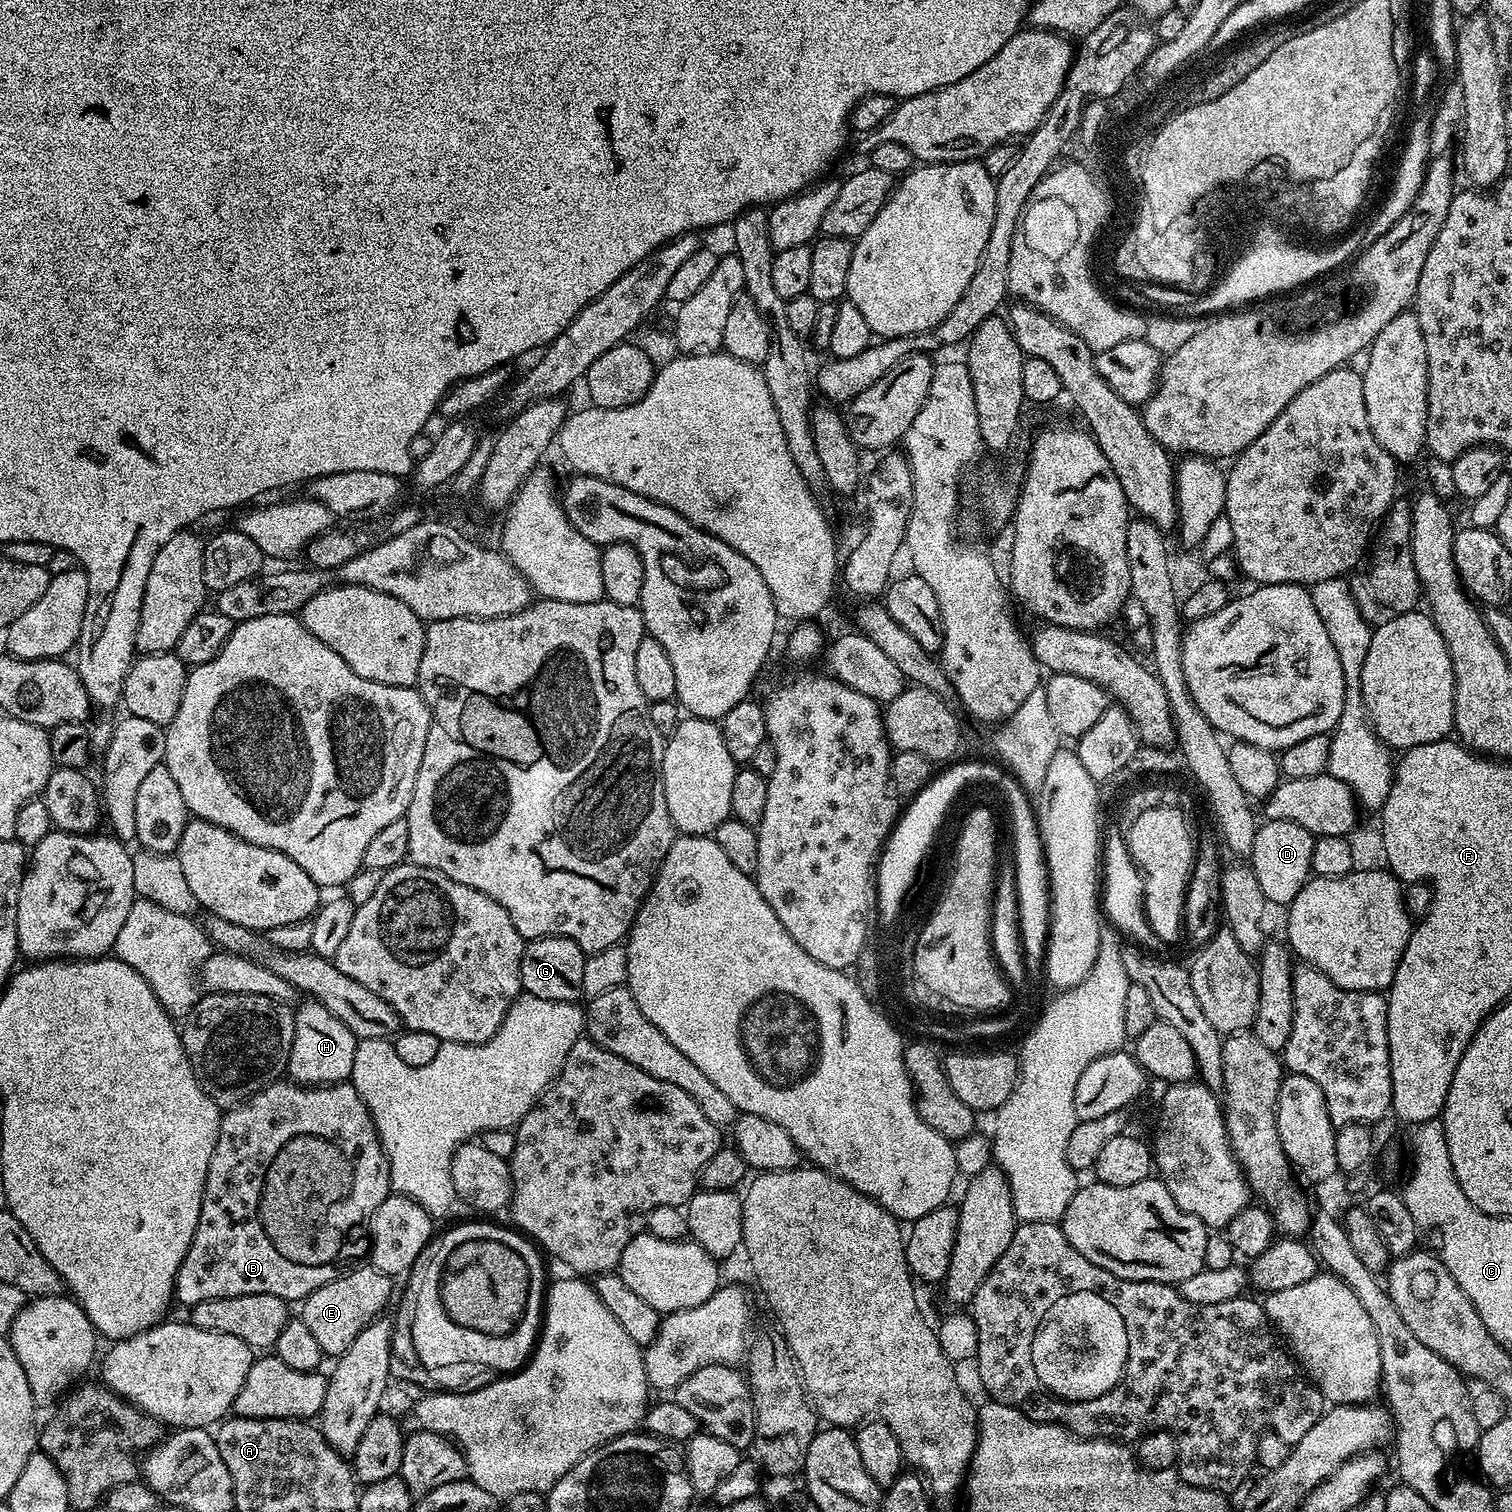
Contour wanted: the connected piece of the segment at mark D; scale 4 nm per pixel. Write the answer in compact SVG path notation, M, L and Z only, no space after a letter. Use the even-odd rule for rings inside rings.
M1264 820L1254 834L1254 846L1250 857L1250 867L1262 894L1269 905L1287 906L1299 894L1313 875L1312 855L1316 837L1310 830L1298 826L1298 822L1289 820Z

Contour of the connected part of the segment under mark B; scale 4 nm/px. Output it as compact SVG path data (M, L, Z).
M281 1078L275 1084L268 1084L242 1103L229 1107L220 1117L214 1154L210 1154L208 1163L202 1210L198 1214L198 1230L194 1230L192 1245L190 1250L186 1250L186 1258L176 1275L175 1299L179 1303L181 1300L185 1306L214 1298L234 1298L242 1294L274 1294L289 1302L303 1301L314 1290L326 1286L326 1282L338 1278L345 1269L355 1265L359 1256L369 1255L372 1215L389 1194L388 1159L380 1145L374 1122L351 1082L305 1086Z

